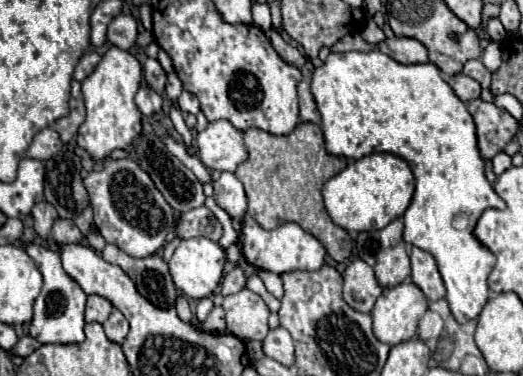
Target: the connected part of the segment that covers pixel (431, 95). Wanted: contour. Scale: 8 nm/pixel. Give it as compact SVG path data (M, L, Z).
M381 51L329 53L325 63L311 75L311 93L319 105L325 147L331 155L361 159L369 153L387 151L409 163L415 177L415 193L403 215L403 239L435 257L447 289L445 299L455 321L467 323L477 319L489 299L487 277L495 265L495 255L473 237L473 227L485 209L505 207L505 201L485 179L485 165L477 151L473 117L453 89L441 79L441 71L433 63L403 65Z

